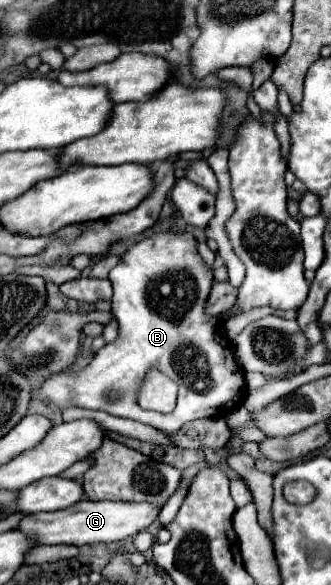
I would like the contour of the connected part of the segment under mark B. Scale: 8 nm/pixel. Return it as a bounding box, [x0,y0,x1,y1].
[33,229,245,431]

